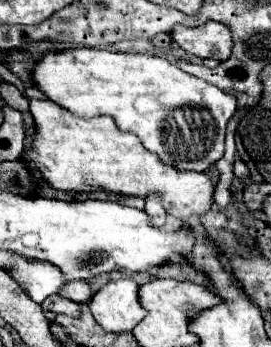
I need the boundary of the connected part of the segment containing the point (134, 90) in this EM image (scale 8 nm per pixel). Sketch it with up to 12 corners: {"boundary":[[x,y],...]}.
{"boundary":[[64,49],[32,69],[168,167],[224,155],[236,97],[150,53]]}

